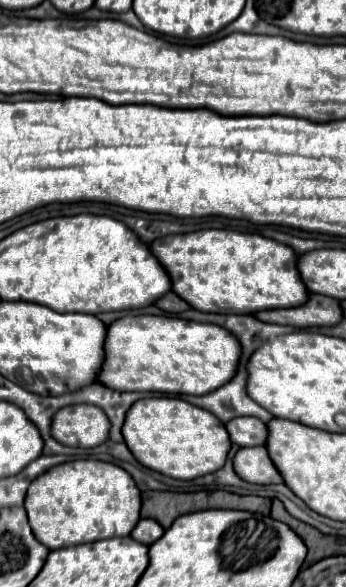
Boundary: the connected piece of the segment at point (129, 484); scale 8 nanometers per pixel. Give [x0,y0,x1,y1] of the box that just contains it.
[24,460,140,550]

